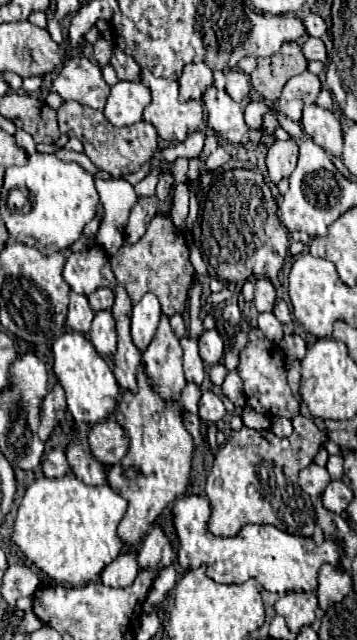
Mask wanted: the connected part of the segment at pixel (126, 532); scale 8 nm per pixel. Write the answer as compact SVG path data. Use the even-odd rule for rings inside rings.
M144 368L138 370L138 392L124 392L118 400L118 412L124 416L122 426L130 438L130 452L124 456L120 466L112 466L108 472L108 484L124 500L128 500L128 510L118 524L118 538L124 546L134 548L152 528L160 512L186 492L192 468L194 440L182 424L182 406L178 402L162 400L146 382ZM134 466L140 474L136 478L122 476L124 468Z

